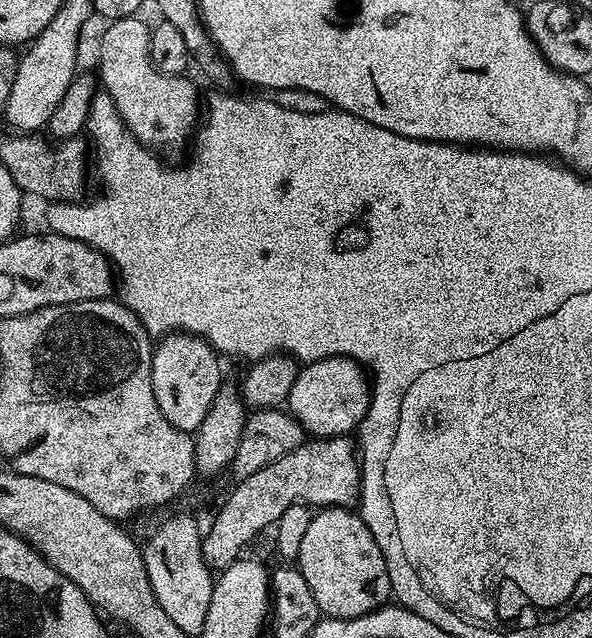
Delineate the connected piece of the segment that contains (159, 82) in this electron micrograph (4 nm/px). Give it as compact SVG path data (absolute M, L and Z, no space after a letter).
M140 17L113 19L105 27L108 28L100 35L98 83L103 94L110 96L114 101L132 136L144 147L153 149L168 147L171 143L184 143L187 139L189 142L202 115L202 95L200 99L195 85L184 75L167 75L158 73L158 69L154 69L150 61L150 27L149 24L144 24Z

